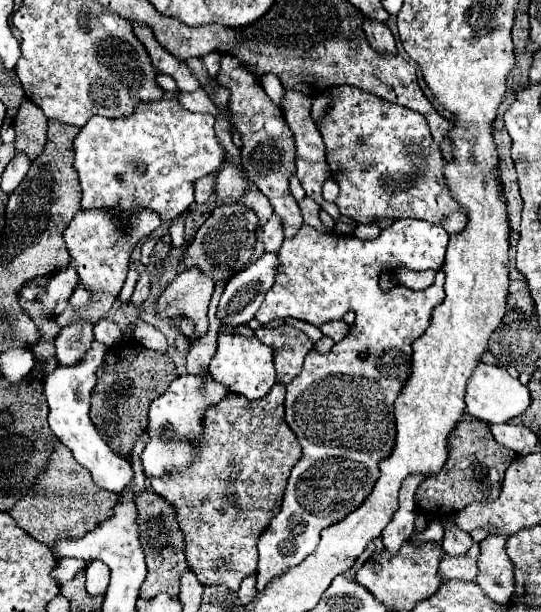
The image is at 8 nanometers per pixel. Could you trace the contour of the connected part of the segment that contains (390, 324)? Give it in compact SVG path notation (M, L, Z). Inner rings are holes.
M396 220L374 240L360 240L350 234L320 234L310 226L302 226L294 238L284 240L282 254L278 252L280 270L276 274L276 282L268 290L256 318L298 318L320 327L320 324L328 320L338 320L348 310L354 310L356 322L354 326L350 326L348 336L336 342L330 352L308 352L300 376L286 384L286 422L302 446L302 458L292 468L280 512L272 518L272 522L258 540L258 590L264 590L274 578L282 576L288 568L292 568L292 564L298 564L306 558L306 554L312 554L316 542L320 540L320 532L326 526L332 526L354 512L374 488L378 480L378 462L390 454L396 440L394 400L400 394L402 384L410 376L412 342L426 332L426 328L430 326L432 310L444 300L444 272L440 268L444 264L446 246L446 230L424 220ZM398 266L408 266L416 272L438 272L434 284L426 290L414 292L406 286L396 286L388 292L382 290L378 267L382 267L382 270L396 270ZM364 348L370 348L370 356L362 360L360 352Z

